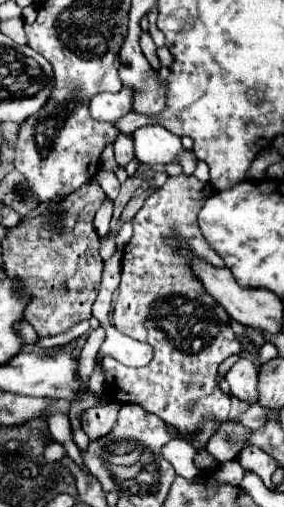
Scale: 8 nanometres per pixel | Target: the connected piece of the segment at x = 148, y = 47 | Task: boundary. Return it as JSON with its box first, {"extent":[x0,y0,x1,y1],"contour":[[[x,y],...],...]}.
{"extent":[140,31,161,70],"contour":[[[143,31],[141,36],[140,36],[140,47],[149,61],[150,65],[155,69],[155,70],[160,70],[161,64],[159,63],[159,59],[156,54],[156,45],[153,42],[153,39],[149,35],[148,32]]]}

